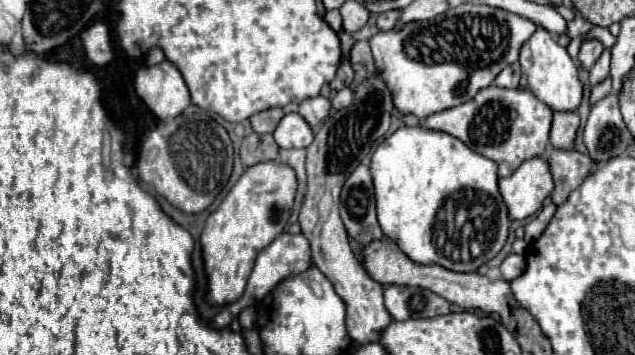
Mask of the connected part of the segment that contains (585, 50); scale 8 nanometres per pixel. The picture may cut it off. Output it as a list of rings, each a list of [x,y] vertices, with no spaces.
[[[596,38],[586,40],[586,42],[582,44],[582,48],[580,48],[580,54],[578,54],[580,64],[582,64],[586,70],[590,70],[592,64],[594,64],[594,62],[598,60],[598,56],[602,54],[602,50],[604,50],[604,46],[602,46],[600,40],[596,40]]]

